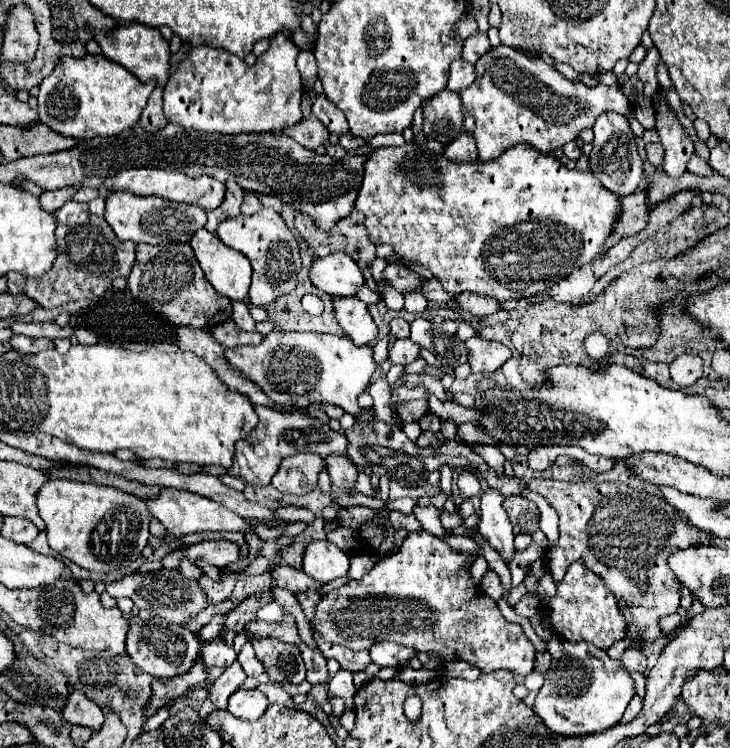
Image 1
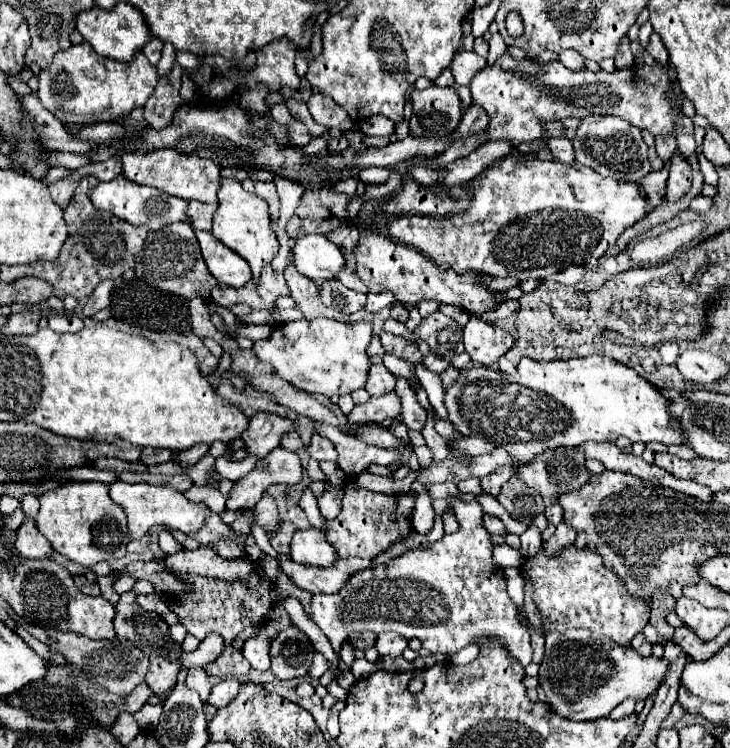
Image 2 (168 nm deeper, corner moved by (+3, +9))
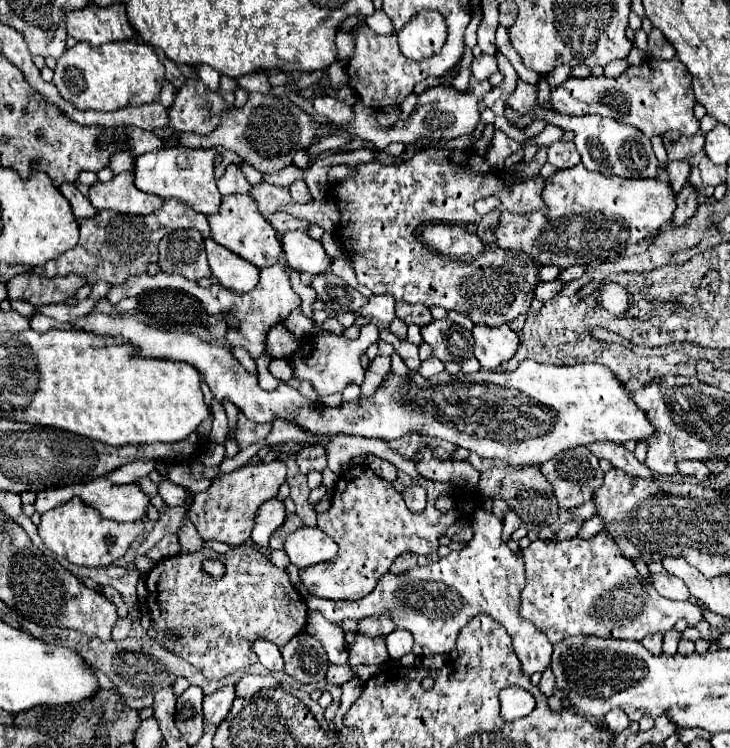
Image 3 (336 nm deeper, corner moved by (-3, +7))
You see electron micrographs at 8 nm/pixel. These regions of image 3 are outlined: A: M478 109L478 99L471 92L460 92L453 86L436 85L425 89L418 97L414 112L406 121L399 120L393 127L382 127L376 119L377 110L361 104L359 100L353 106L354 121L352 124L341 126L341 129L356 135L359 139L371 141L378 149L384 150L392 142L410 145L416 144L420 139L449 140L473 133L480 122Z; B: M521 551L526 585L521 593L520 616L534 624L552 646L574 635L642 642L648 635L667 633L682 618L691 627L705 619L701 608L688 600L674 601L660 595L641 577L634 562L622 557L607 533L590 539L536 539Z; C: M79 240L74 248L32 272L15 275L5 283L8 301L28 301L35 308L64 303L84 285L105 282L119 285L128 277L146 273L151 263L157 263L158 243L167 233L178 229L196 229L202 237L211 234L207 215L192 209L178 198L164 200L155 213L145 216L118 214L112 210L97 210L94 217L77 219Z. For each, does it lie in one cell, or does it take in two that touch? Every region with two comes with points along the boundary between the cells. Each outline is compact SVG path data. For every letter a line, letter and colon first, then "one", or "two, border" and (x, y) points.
A: one
B: one
C: two, border (32, 272), (48, 277), (71, 273), (82, 276), (85, 284)

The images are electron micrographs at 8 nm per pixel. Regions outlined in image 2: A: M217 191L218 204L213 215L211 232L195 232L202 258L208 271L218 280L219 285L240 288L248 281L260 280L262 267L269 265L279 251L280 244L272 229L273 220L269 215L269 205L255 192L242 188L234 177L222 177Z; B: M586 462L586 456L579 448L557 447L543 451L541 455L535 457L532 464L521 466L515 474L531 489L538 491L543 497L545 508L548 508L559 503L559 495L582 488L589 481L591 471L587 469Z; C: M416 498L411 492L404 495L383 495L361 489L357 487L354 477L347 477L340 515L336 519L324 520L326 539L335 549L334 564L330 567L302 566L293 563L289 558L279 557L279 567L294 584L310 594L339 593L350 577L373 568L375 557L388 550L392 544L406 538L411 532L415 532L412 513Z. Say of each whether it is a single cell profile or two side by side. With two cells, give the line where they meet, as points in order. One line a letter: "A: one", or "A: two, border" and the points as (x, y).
A: two, border (211, 232), (219, 241), (237, 252), (247, 262), (252, 279)
B: one
C: one

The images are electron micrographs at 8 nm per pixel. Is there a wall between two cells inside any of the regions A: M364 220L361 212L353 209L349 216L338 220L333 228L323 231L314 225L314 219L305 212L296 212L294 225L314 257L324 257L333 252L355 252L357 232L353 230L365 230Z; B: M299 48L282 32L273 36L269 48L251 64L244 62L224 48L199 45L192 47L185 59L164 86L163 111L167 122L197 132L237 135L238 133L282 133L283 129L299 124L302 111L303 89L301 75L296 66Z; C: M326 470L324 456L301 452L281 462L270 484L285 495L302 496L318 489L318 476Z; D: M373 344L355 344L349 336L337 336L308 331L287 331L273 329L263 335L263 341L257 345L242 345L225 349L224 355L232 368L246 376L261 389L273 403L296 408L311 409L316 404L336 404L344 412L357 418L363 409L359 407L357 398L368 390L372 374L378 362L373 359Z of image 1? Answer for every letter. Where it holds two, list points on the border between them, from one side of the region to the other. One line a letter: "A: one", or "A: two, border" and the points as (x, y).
A: one
B: one
C: one
D: one

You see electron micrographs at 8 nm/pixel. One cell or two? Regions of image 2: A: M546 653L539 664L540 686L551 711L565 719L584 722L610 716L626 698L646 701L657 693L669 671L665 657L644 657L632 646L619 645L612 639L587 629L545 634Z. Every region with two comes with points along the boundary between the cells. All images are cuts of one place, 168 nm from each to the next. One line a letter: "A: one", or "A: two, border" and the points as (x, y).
A: one

